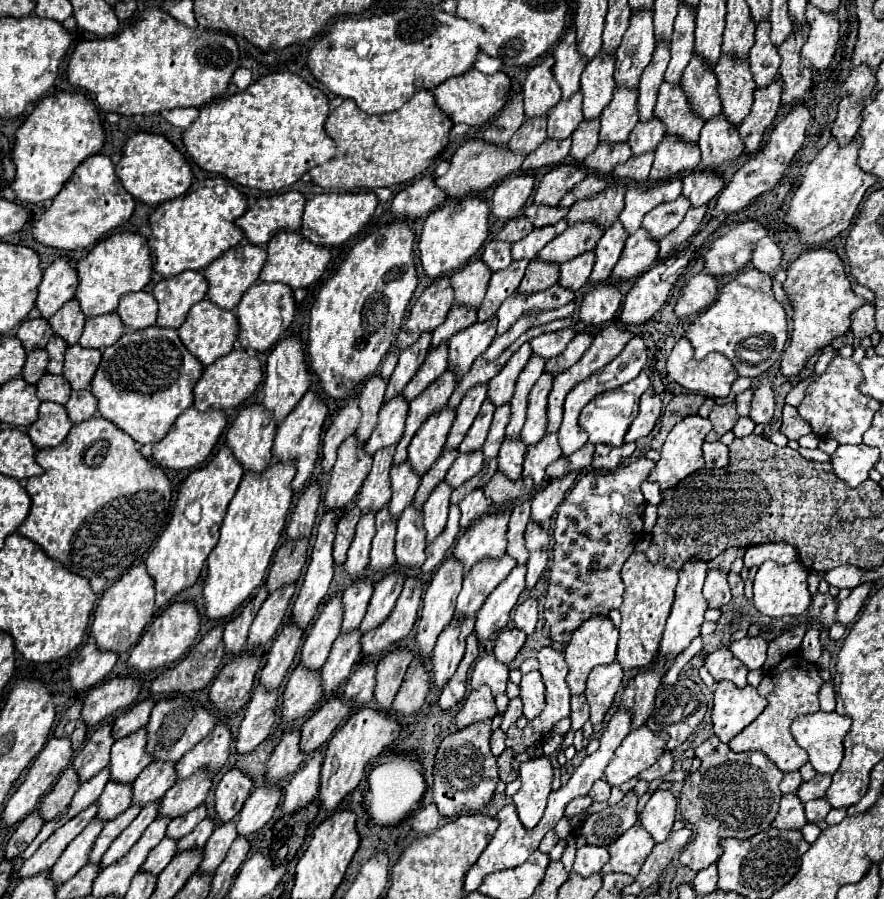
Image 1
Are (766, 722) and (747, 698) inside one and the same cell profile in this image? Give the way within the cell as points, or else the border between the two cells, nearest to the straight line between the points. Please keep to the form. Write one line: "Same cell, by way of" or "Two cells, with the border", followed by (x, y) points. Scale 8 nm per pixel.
Two cells, with the border (728, 743), (740, 734), (748, 724), (754, 722), (762, 714), (764, 708), (766, 708), (767, 700), (757, 691), (757, 687)

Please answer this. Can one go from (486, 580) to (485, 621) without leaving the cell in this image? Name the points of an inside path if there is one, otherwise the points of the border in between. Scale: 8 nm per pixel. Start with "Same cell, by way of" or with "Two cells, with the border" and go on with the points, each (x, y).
Two cells, with the border (475, 617), (478, 610), (484, 605), (486, 598), (492, 593), (492, 590), (517, 565)

